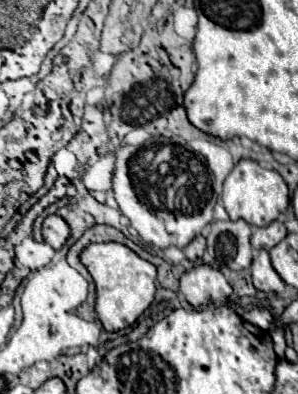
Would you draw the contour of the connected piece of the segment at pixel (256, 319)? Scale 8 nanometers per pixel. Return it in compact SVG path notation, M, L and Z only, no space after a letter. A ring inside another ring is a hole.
M253 308L253 310L245 312L243 318L245 318L247 322L251 322L253 326L261 328L261 330L267 330L269 324L271 324L271 320L273 320L273 314L271 314L269 310L265 310L265 308Z

